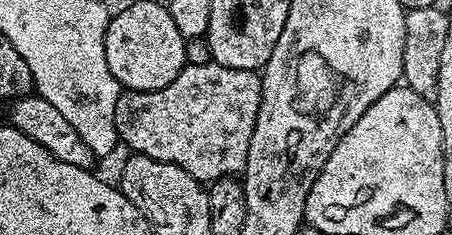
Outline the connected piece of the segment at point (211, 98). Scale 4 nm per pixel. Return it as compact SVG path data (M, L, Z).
M216 61L186 65L174 81L158 91L123 89L116 100L116 132L121 145L152 160L171 162L188 172L197 182L209 184L218 178L238 176L245 171L248 144L262 100L262 75L252 70L221 66Z

